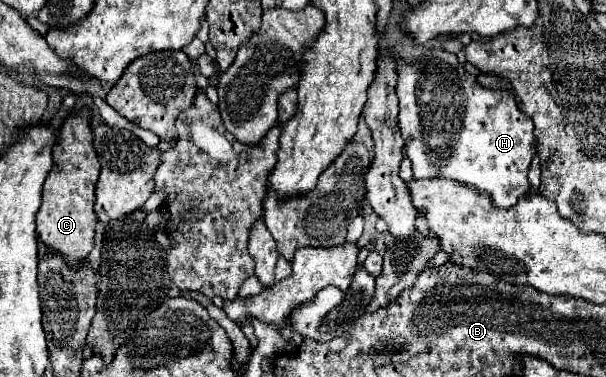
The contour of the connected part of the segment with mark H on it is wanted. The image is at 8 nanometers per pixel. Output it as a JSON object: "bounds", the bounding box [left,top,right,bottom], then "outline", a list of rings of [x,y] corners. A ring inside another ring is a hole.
{"bounds":[397,49,537,209],"outline":[[[429,49],[423,63],[407,65],[397,61],[397,97],[399,97],[399,127],[405,139],[405,155],[413,165],[415,179],[435,179],[449,175],[467,187],[485,191],[493,207],[509,209],[525,195],[531,185],[527,179],[531,159],[537,153],[533,121],[519,111],[515,99],[505,89],[485,89],[477,77],[467,73],[457,55],[447,51]]]}

